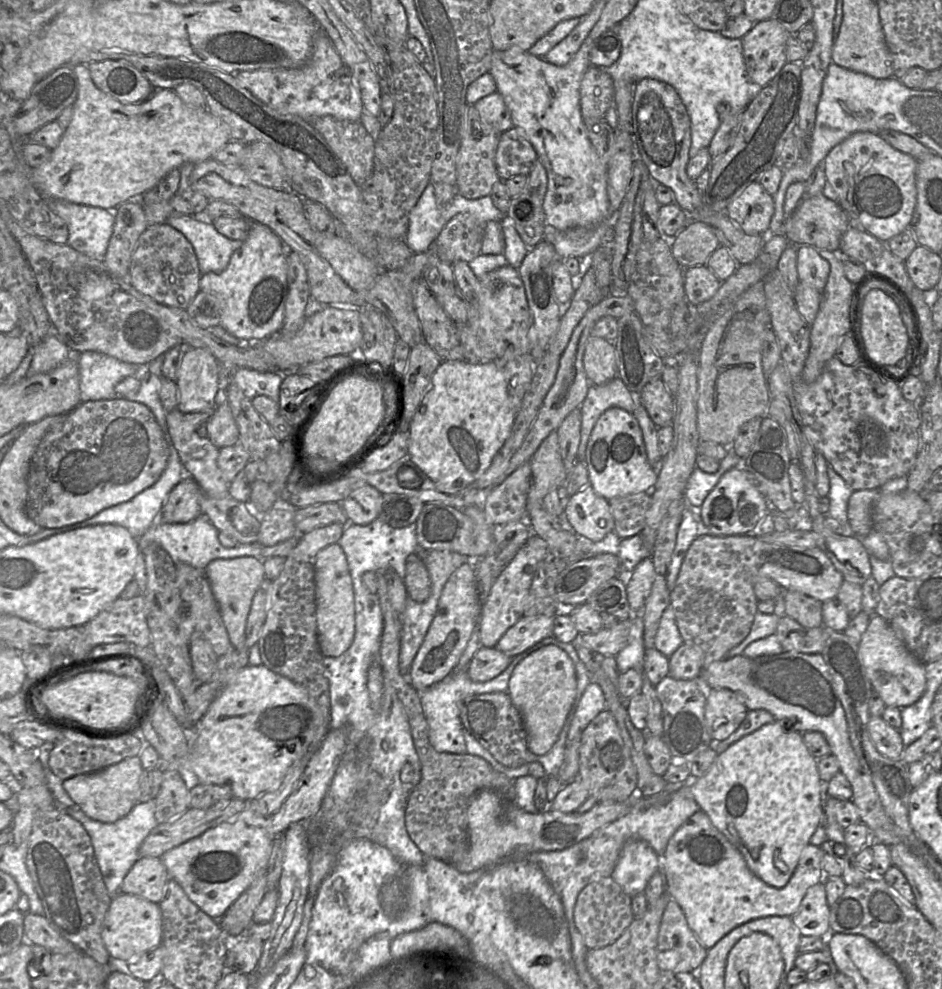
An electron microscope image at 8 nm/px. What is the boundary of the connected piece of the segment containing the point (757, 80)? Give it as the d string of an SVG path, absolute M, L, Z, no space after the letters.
M771 17L767 20L754 23L752 28L741 38L747 75L756 89L760 89L768 84L788 62L785 54L785 45L789 35L794 34L789 34L777 20Z

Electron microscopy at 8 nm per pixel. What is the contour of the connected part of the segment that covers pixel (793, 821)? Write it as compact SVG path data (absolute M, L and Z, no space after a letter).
M774 721L765 724L756 731L730 745L724 752L718 754L707 773L698 780L692 779L690 783L690 793L699 805L700 810L703 810L708 815L712 824L741 853L751 872L771 887L784 887L794 873L803 849L810 843L811 836L816 831L817 827L822 824L823 819L825 788L819 776L817 759L809 753L803 741L802 732L793 729L792 724L789 722Z

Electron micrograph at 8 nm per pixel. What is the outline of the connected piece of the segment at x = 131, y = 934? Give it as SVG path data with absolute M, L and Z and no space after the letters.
M119 892L111 898L101 936L112 960L129 963L141 954L161 945L163 925L159 905L133 894Z

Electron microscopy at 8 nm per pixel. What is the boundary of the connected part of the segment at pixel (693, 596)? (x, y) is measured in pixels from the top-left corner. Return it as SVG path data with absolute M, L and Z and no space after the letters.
M701 535L696 538L690 545L680 568L674 588L670 591L670 607L674 611L675 621L684 643L692 644L698 647L702 653L702 670L715 661L725 659L726 654L740 644L750 633L756 613L758 612L758 599L754 592L754 578L767 577L776 582L785 591L795 591L812 597L818 601L825 602L830 599L836 599L839 588L841 587L844 577L835 568L831 560L820 548L804 549L799 547L787 547L782 545L771 544L761 541L756 535L739 535L739 536L713 536Z

